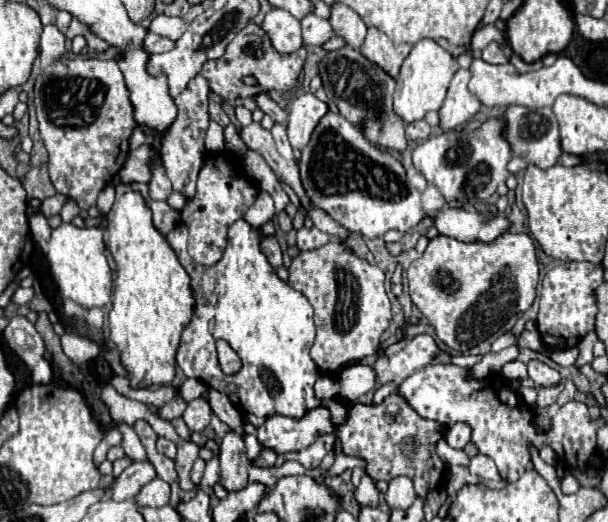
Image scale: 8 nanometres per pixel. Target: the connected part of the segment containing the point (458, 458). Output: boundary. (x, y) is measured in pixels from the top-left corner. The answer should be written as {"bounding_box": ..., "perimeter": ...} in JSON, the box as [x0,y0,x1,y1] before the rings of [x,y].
{"bounding_box":[438,440,470,466],"perimeter":[[[440,440],[440,442],[438,442],[438,456],[442,458],[442,462],[444,462],[446,466],[456,466],[456,464],[468,466],[468,462],[470,462],[470,458],[464,454],[464,450],[450,448],[450,446],[446,444],[446,440]]]}

